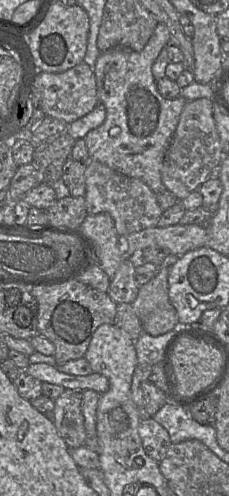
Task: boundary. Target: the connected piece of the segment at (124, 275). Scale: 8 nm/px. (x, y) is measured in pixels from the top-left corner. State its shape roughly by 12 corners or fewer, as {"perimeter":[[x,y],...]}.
{"perimeter":[[122,260],[107,293],[116,304],[131,304],[139,290],[138,263]]}

